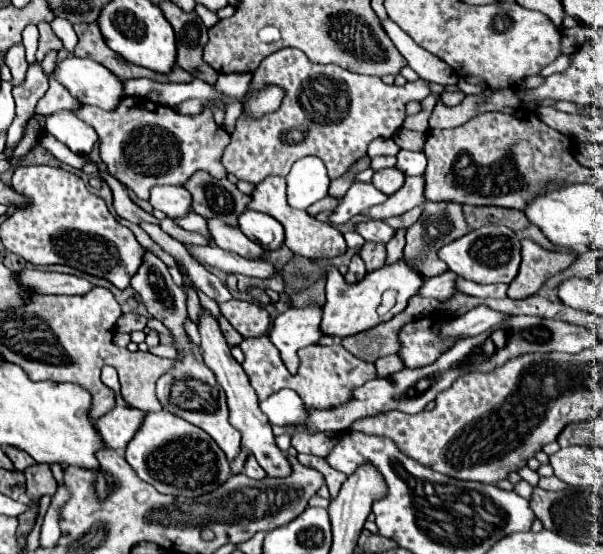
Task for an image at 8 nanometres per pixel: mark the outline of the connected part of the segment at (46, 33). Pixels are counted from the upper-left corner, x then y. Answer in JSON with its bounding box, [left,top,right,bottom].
[37,23,63,61]

